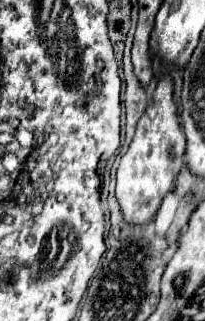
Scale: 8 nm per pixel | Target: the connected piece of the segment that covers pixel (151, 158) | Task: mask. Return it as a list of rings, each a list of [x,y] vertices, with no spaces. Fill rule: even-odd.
[[[169,74],[159,76],[151,96],[151,110],[151,116],[145,112],[137,122],[131,146],[117,168],[115,194],[121,204],[123,218],[131,224],[145,224],[155,216],[161,200],[175,186],[185,154],[185,136],[179,126],[177,106],[173,102],[173,78]]]

